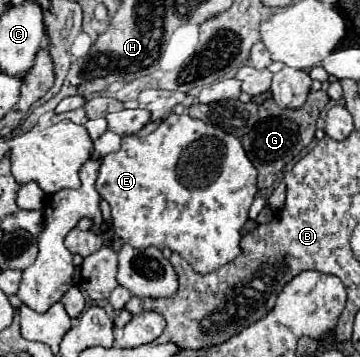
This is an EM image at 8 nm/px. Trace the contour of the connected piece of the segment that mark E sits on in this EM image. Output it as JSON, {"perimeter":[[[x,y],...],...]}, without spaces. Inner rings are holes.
{"perimeter":[[[171,113],[169,119],[165,123],[161,123],[153,133],[145,135],[145,137],[137,137],[137,135],[125,135],[123,137],[123,143],[121,143],[121,149],[115,151],[115,153],[109,153],[105,155],[103,163],[101,163],[101,169],[99,169],[99,177],[97,177],[97,183],[95,183],[95,189],[97,193],[109,203],[111,207],[111,215],[113,215],[113,227],[115,227],[115,235],[119,239],[123,239],[125,243],[137,247],[137,249],[145,249],[145,247],[157,247],[157,249],[171,249],[175,253],[179,253],[197,273],[201,275],[207,275],[223,265],[227,265],[229,261],[233,261],[237,255],[241,255],[241,227],[245,225],[245,221],[249,219],[247,213],[249,213],[249,207],[257,195],[257,169],[253,167],[253,163],[249,161],[241,141],[231,135],[231,133],[225,133],[209,123],[203,123],[201,119],[193,119],[189,117],[187,113],[183,115],[175,115]]]}

